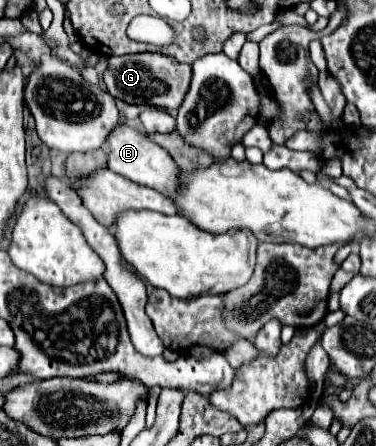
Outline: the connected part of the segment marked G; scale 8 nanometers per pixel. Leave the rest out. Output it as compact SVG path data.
M158 52L110 56L108 70L104 72L104 84L108 94L128 104L148 104L166 110L178 110L192 78L192 68L188 64L176 62L172 56Z

